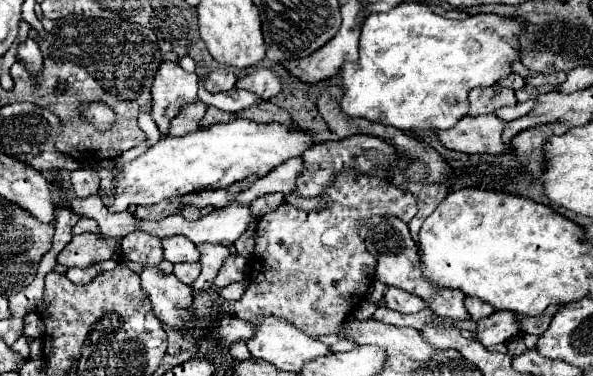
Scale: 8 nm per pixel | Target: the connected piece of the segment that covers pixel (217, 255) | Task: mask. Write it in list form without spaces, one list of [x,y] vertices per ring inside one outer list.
[[[199,244],[199,250],[201,250],[201,260],[199,260],[201,262],[201,274],[191,284],[191,288],[207,290],[213,286],[217,272],[221,270],[223,262],[231,256],[231,252],[223,244]]]

